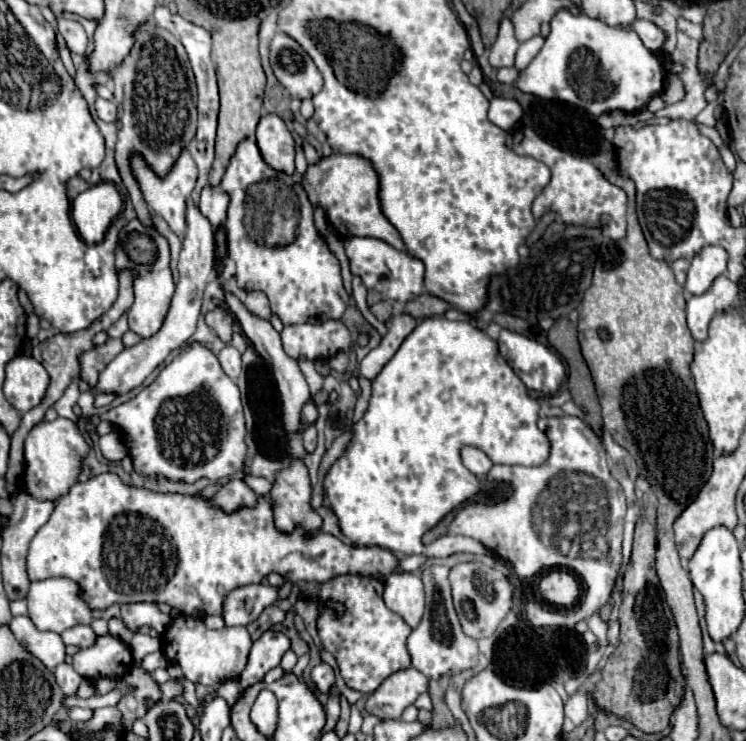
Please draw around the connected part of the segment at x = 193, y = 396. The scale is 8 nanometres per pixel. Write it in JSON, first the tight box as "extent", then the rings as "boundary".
{"extent":[99,342,247,484],"boundary":[[[199,342],[183,346],[179,356],[171,364],[167,364],[149,386],[145,386],[129,402],[123,402],[117,408],[103,412],[99,418],[115,426],[123,446],[127,448],[127,454],[133,460],[135,472],[145,478],[163,476],[165,480],[171,482],[193,484],[201,478],[217,480],[243,470],[247,446],[245,446],[245,418],[239,388],[221,370],[217,356]]]}

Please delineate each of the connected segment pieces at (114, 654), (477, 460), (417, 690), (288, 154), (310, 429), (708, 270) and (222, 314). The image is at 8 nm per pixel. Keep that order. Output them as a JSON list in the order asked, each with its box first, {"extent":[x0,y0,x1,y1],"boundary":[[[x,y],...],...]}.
[{"extent":[73,634,133,682],"boundary":[[[111,634],[97,636],[93,646],[73,656],[73,668],[91,682],[101,678],[123,678],[131,666],[133,656],[129,646]]]},{"extent":[461,448,493,476],"boundary":[[[467,448],[461,452],[461,458],[463,458],[463,464],[467,470],[471,470],[473,474],[481,476],[481,474],[487,474],[493,466],[493,462],[487,458],[487,454],[483,454],[481,450],[477,448]]]},{"extent":[367,668,429,720],"boundary":[[[405,668],[391,674],[369,698],[367,712],[381,720],[395,720],[401,712],[415,702],[415,698],[429,688],[429,678],[425,678],[415,668]]]},{"extent":[257,114,295,174],"boundary":[[[277,114],[261,116],[257,126],[257,146],[271,168],[285,174],[295,172],[295,142]]]},{"extent":[303,426,317,454],"boundary":[[[307,426],[303,430],[303,442],[305,442],[305,450],[309,454],[313,454],[315,446],[317,446],[317,430],[315,430],[315,426]]]},{"extent":[685,246,727,294],"boundary":[[[703,246],[703,250],[691,260],[687,272],[685,290],[689,294],[703,294],[709,290],[713,280],[727,268],[727,250],[721,246]]]},{"extent":[205,308,233,344],"boundary":[[[215,308],[213,312],[207,312],[207,314],[205,314],[205,322],[207,322],[207,326],[209,326],[225,344],[231,342],[233,318],[231,318],[223,308]]]}]

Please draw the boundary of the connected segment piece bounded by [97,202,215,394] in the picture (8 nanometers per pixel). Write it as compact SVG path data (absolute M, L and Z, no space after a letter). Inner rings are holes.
M189 202L187 208L187 232L183 238L183 248L179 256L179 282L175 296L171 300L171 308L163 320L163 326L157 334L143 338L139 344L125 348L113 362L107 364L107 368L101 372L99 382L97 382L97 392L115 392L115 394L125 394L135 386L141 386L143 380L179 346L183 346L195 332L199 312L201 312L201 302L203 302L203 290L207 286L209 276L213 274L215 268L215 242L213 242L213 228L209 220L199 212L197 206Z

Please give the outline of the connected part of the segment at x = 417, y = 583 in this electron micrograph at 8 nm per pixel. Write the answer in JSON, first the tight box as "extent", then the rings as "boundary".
{"extent":[387,572,425,628],"boundary":[[[393,572],[387,580],[387,608],[397,612],[411,628],[423,618],[425,590],[423,582],[413,572]]]}

